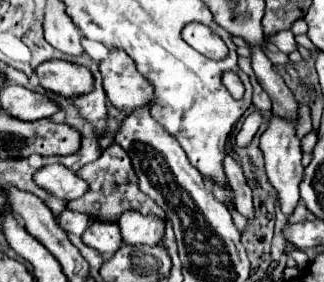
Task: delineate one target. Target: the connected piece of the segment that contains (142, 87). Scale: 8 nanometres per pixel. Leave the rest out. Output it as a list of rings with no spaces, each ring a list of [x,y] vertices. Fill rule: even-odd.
[[[110,52],[110,56],[100,62],[100,72],[104,76],[106,96],[118,110],[132,112],[136,108],[148,108],[152,102],[152,84],[136,72],[136,66],[126,52]]]

